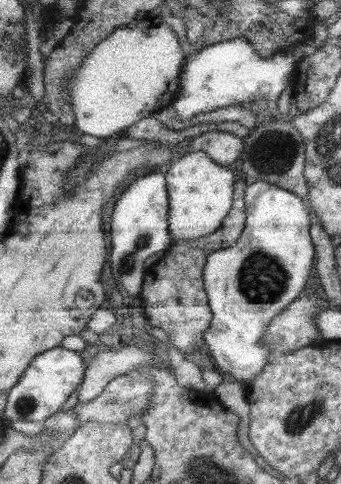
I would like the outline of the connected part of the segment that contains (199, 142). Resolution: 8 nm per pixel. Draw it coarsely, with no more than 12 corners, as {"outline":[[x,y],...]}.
{"outline":[[212,130],[194,136],[188,153],[204,151],[215,163],[238,160],[243,137]]}

